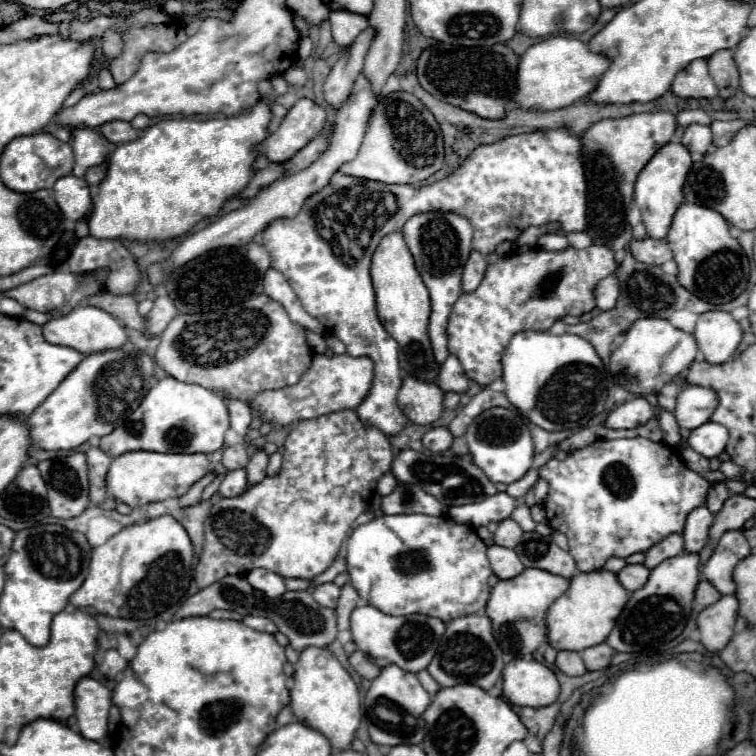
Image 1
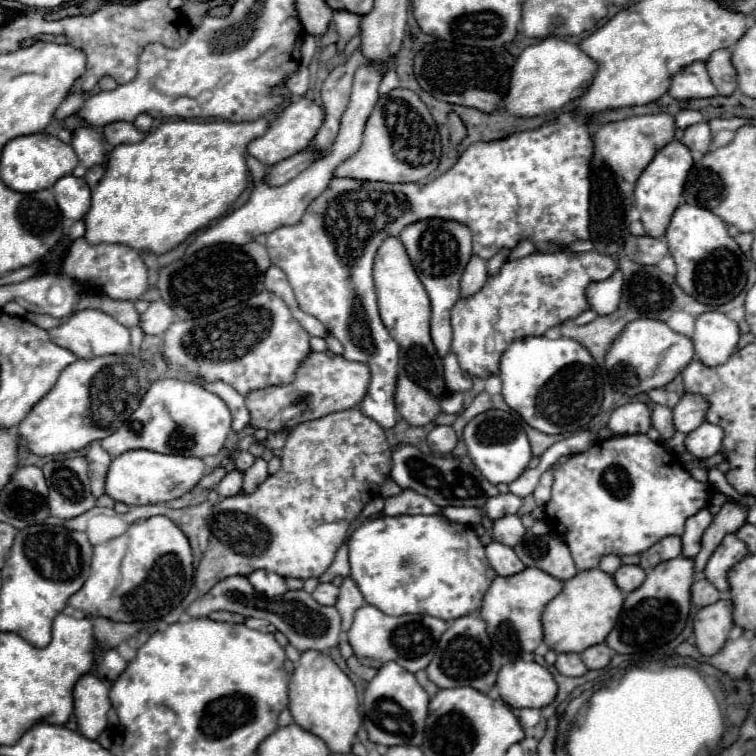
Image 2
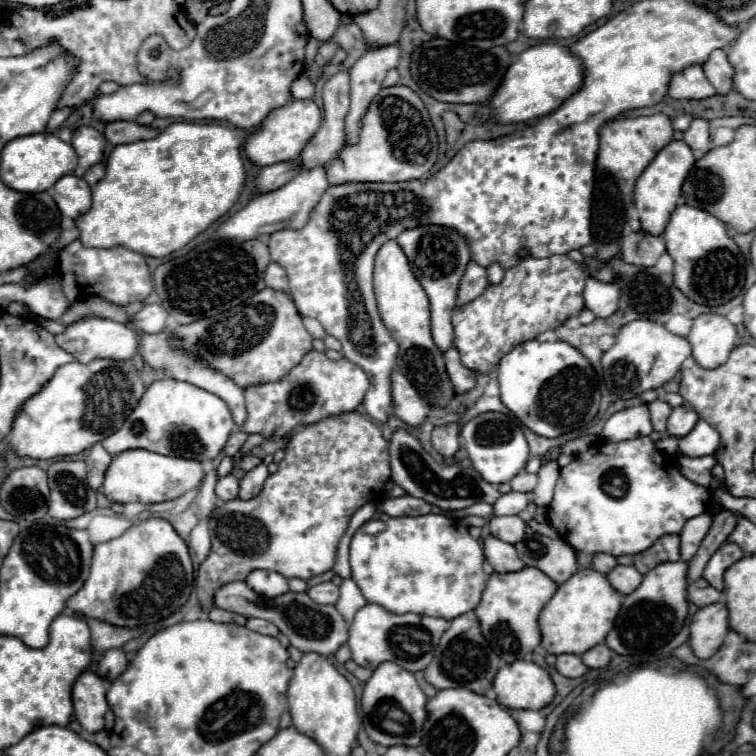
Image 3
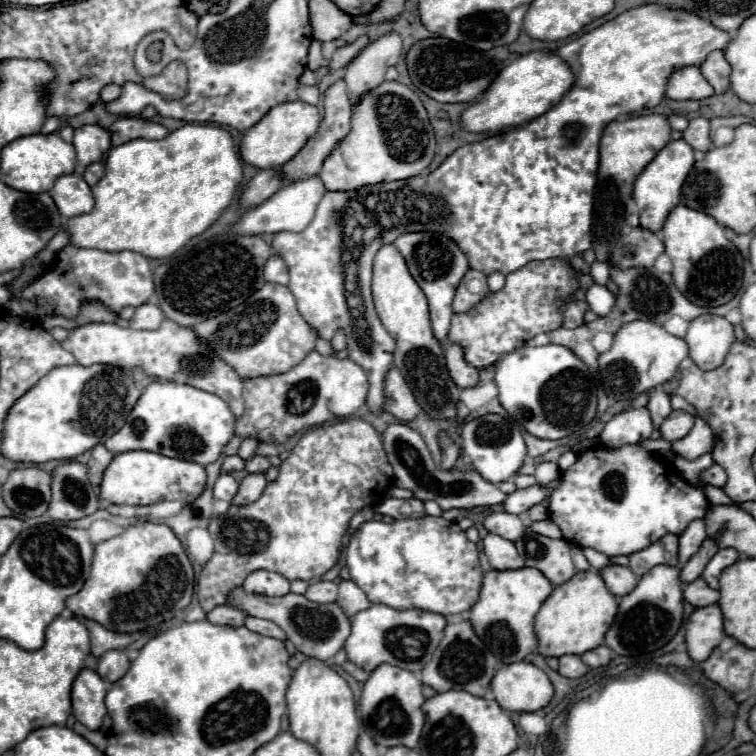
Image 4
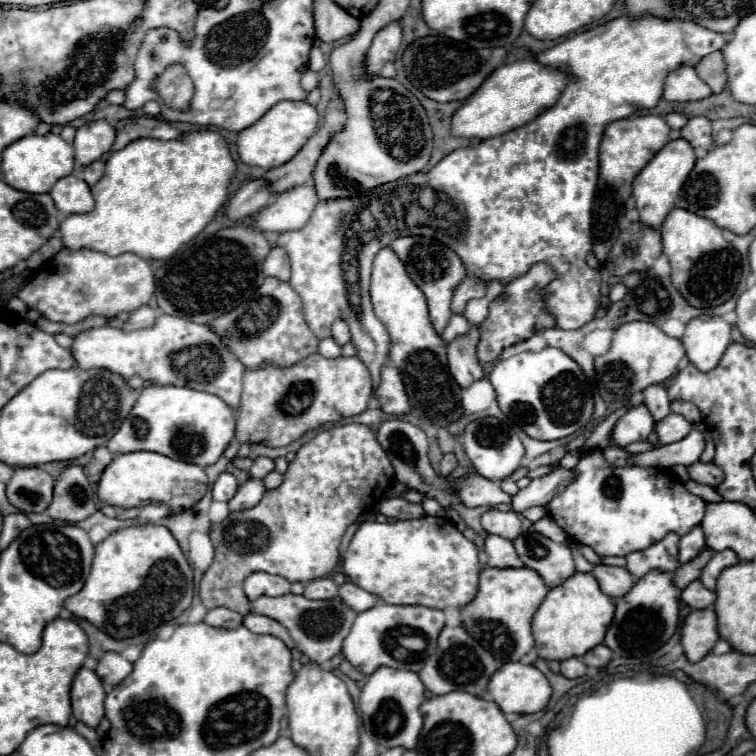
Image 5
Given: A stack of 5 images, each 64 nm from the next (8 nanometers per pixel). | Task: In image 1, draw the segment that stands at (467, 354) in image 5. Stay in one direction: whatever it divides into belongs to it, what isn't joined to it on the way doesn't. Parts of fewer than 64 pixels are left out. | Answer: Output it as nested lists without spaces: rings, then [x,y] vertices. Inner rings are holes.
[[[448,356],[446,362],[440,366],[440,372],[438,372],[438,386],[444,390],[444,392],[466,392],[468,388],[468,376],[464,374],[460,362],[456,356]]]

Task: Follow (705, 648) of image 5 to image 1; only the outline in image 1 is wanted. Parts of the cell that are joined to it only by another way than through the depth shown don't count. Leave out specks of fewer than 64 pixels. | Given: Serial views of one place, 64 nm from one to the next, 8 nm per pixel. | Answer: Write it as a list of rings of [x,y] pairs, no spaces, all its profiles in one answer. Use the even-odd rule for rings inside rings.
[[[734,594],[722,596],[710,608],[698,614],[700,642],[708,652],[722,650],[734,636],[734,622],[738,616],[738,598]]]

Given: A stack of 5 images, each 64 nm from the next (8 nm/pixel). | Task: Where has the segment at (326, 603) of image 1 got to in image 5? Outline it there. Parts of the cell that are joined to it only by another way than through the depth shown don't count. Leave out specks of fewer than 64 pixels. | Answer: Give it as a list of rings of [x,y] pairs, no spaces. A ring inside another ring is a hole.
[[[318,578],[306,584],[304,596],[310,600],[332,600],[338,594],[338,586],[330,578]]]

